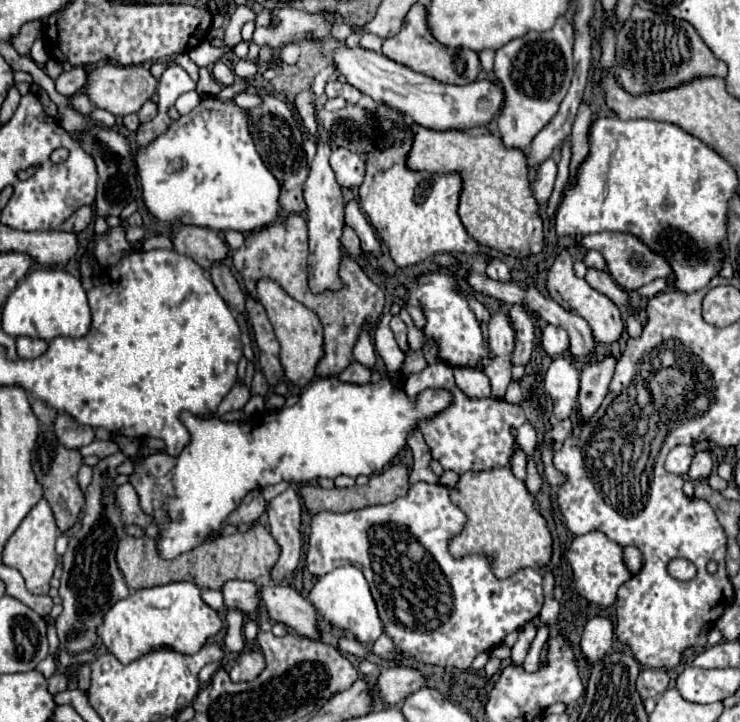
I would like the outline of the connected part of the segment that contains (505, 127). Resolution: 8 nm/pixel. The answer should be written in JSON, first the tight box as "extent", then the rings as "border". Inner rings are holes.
{"extent":[495,16,575,150],"border":[[[561,16],[551,30],[529,32],[523,38],[511,40],[509,44],[505,44],[503,48],[497,50],[495,76],[497,76],[497,82],[503,88],[503,108],[501,108],[501,114],[499,114],[499,120],[497,120],[497,130],[503,138],[503,142],[505,142],[505,146],[525,150],[531,144],[531,140],[537,136],[537,132],[559,110],[559,104],[561,104],[563,96],[567,94],[567,88],[569,88],[571,78],[573,78],[573,40],[575,40],[573,24],[565,16]]]}

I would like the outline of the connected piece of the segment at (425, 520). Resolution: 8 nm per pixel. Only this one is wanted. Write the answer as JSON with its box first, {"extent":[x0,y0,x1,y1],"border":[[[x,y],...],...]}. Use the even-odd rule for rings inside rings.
{"extent":[307,482,543,670],"border":[[[417,482],[417,484],[411,484],[407,496],[401,496],[397,498],[395,502],[391,504],[383,504],[383,506],[367,506],[367,508],[361,508],[361,510],[351,510],[351,512],[345,512],[345,514],[335,514],[335,512],[317,512],[311,516],[311,534],[309,534],[309,552],[307,552],[307,570],[313,574],[313,576],[325,576],[327,572],[339,568],[339,566],[347,566],[347,564],[353,564],[353,566],[359,566],[361,572],[365,574],[369,586],[371,586],[371,594],[373,594],[373,600],[379,608],[379,616],[387,628],[387,636],[391,636],[391,640],[405,652],[409,652],[417,662],[423,662],[423,664],[433,664],[433,666],[441,666],[441,668],[459,668],[459,670],[469,670],[471,662],[475,660],[477,654],[481,652],[491,652],[495,646],[499,646],[505,636],[513,630],[519,630],[523,628],[525,622],[533,620],[535,616],[539,616],[539,610],[543,606],[543,578],[537,570],[533,568],[523,568],[519,570],[515,576],[507,578],[507,580],[499,580],[493,570],[491,570],[491,560],[487,556],[481,556],[481,554],[469,554],[469,556],[463,556],[463,558],[453,558],[449,554],[449,542],[465,528],[465,522],[467,522],[467,516],[449,500],[449,488],[447,486],[441,486],[441,484],[425,484],[425,482]]]}

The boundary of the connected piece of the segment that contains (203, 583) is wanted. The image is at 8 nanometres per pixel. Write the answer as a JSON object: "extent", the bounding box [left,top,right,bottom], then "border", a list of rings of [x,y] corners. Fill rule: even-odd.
{"extent":[117,524,281,590],"border":[[[253,524],[243,534],[237,532],[231,536],[221,536],[213,542],[203,542],[203,544],[195,546],[193,550],[179,554],[173,560],[163,560],[159,556],[155,538],[125,536],[117,548],[117,564],[123,572],[129,588],[133,588],[133,578],[135,578],[135,590],[167,584],[167,582],[179,582],[179,580],[193,582],[199,588],[219,590],[221,584],[227,580],[251,580],[251,582],[255,582],[255,580],[265,578],[271,572],[271,568],[275,566],[279,554],[281,554],[281,546],[273,540],[269,530],[263,524]]]}

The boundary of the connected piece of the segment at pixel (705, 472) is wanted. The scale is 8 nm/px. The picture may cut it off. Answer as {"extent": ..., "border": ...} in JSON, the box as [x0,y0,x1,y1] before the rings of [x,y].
{"extent":[687,452,713,482],"border":[[[697,452],[695,460],[693,460],[693,464],[691,464],[691,468],[689,468],[687,474],[689,474],[689,478],[693,482],[701,482],[701,480],[705,480],[711,474],[711,468],[713,468],[711,456],[707,452]]]}

